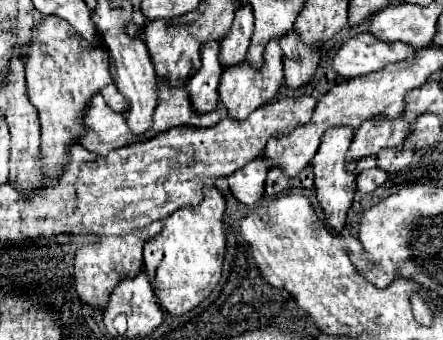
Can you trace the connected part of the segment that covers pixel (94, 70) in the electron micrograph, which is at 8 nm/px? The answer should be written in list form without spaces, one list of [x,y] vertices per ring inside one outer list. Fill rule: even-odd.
[[[44,16],[34,28],[34,42],[26,56],[26,88],[32,106],[38,110],[42,126],[40,168],[42,174],[56,180],[68,164],[68,148],[84,136],[84,110],[94,94],[102,94],[106,104],[118,112],[128,112],[128,100],[118,92],[112,74],[108,52],[82,40],[68,22],[56,16]]]

